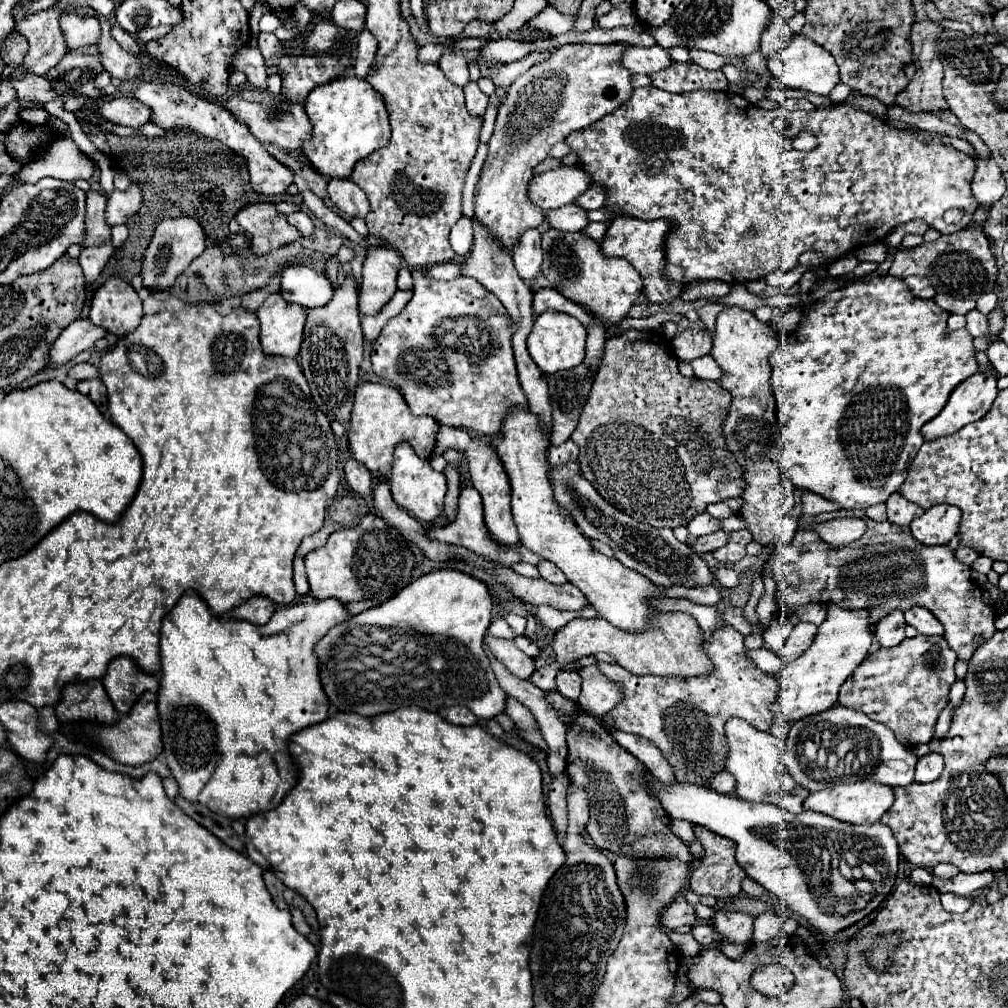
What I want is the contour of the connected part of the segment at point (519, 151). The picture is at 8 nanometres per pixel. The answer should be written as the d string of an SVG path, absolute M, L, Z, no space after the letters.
M623 42L607 46L565 44L545 62L521 74L507 90L497 112L495 132L487 144L489 154L479 176L473 216L505 250L511 252L517 238L525 230L539 228L545 218L545 212L531 204L527 188L533 168L547 158L549 148L631 98L631 72L621 62L625 50L627 44Z

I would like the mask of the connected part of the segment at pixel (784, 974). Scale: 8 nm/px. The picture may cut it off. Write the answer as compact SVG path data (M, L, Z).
M781 964L765 966L755 970L751 984L755 990L759 990L765 996L779 996L793 986L793 974Z

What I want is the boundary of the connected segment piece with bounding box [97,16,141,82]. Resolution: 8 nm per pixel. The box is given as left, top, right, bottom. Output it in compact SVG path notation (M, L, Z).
M97 16L99 22L101 22L101 38L97 40L97 48L99 48L99 58L101 58L101 64L103 68L119 78L121 82L127 82L127 80L135 80L139 74L141 74L141 62L139 58L135 58L135 54L131 52L125 52L109 34L109 28L111 24L107 22L107 18L103 16Z

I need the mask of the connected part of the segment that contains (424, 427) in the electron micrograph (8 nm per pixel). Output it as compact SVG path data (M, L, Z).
M365 382L355 392L355 404L349 420L349 450L357 462L361 462L373 478L387 478L393 466L393 450L399 442L409 442L421 460L429 460L435 448L435 434L439 424L429 416L413 416L399 390L385 384Z

